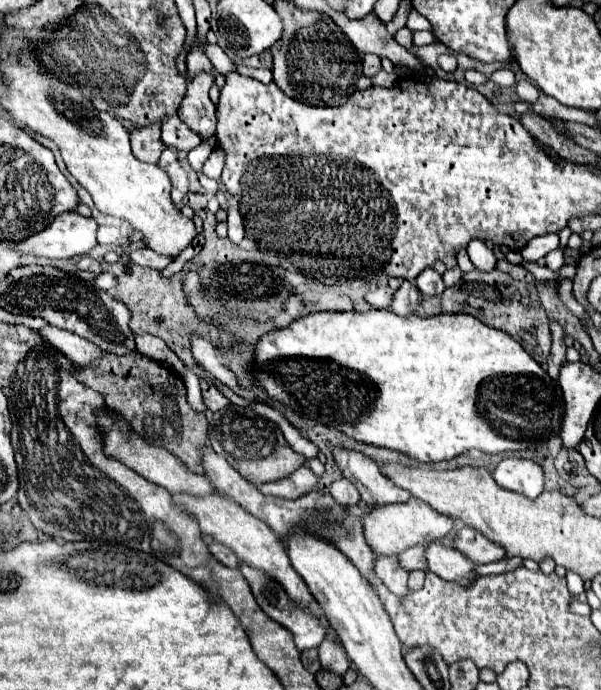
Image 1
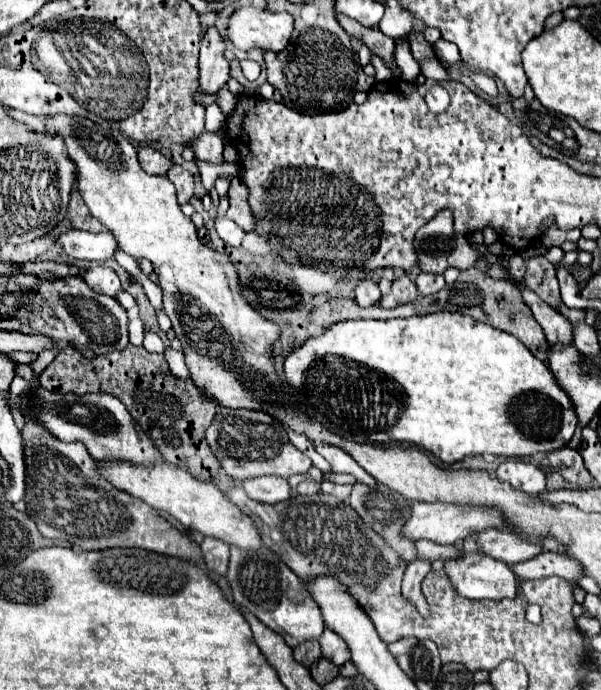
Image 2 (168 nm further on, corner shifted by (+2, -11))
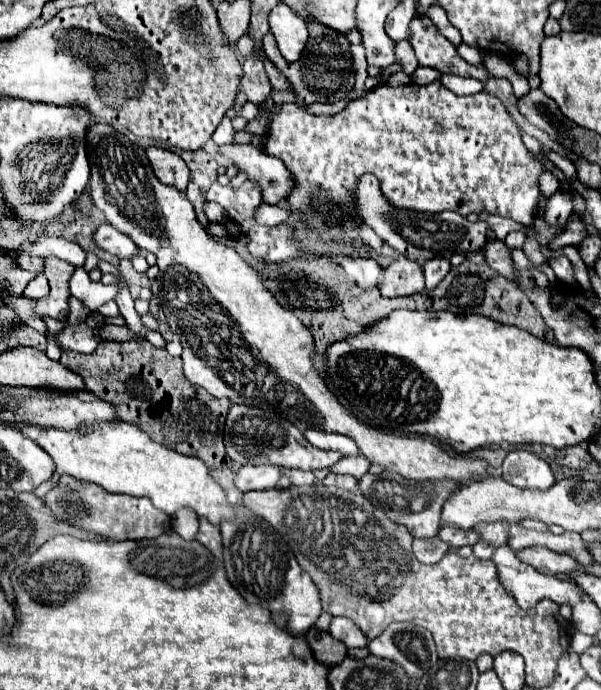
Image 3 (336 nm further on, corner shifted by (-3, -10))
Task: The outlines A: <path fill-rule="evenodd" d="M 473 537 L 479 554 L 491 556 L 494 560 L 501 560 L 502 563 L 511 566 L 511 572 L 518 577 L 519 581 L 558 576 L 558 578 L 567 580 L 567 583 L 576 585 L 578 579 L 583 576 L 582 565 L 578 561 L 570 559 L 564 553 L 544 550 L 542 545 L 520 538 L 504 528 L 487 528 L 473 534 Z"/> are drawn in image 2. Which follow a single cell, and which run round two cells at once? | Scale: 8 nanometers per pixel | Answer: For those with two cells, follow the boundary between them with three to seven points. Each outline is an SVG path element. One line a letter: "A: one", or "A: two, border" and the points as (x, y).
A: two, border (544, 550), (529, 559), (518, 561), (511, 566)

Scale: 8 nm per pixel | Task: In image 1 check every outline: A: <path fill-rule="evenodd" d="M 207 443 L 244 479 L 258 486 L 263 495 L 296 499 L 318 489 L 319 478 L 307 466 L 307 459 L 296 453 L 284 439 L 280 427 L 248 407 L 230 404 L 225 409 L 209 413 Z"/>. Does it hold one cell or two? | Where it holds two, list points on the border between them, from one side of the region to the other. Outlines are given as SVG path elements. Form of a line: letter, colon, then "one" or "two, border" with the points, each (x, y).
A: two, border (306, 464), (302, 464), (286, 476), (276, 480), (267, 480), (258, 486)

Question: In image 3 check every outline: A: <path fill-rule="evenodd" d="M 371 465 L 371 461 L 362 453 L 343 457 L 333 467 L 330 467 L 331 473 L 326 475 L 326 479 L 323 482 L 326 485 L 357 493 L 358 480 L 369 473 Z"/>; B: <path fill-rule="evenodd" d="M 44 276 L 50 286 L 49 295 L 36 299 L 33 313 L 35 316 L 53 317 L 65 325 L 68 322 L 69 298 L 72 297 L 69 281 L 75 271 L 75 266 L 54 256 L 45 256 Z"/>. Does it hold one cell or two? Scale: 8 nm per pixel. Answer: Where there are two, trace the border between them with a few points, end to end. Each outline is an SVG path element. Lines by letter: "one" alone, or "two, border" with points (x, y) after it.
A: two, border (331, 473), (351, 474), (357, 480)
B: one

